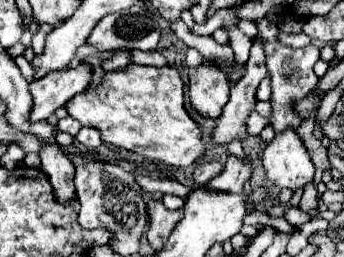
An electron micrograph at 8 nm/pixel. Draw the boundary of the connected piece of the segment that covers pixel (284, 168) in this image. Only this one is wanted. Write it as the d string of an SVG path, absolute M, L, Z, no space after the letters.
M284 129L266 143L262 163L268 179L278 187L290 187L296 191L314 179L314 165L294 129Z

